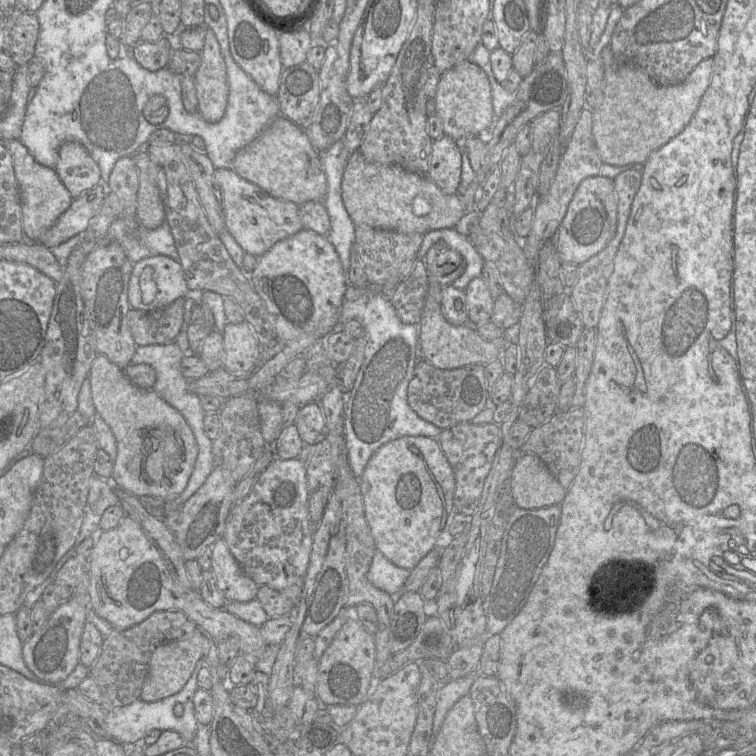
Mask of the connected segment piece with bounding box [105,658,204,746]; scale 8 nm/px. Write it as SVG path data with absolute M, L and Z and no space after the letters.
M201 658L184 687L176 694L155 702L145 702L138 699L129 705L107 712L105 717L106 737L124 746L132 746L133 744L141 744L151 730L173 730L179 733L187 743L191 743L198 728L193 697L195 691L199 688L197 676L203 665L204 660Z

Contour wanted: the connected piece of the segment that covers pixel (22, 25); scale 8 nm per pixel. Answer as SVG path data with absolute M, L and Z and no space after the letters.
M25 13L15 22L5 52L18 65L28 65L35 57L39 21L35 13Z

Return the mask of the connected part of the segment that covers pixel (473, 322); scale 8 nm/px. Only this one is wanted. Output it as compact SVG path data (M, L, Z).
M482 276L472 279L465 289L467 314L471 326L481 325L491 319L494 309L492 297Z

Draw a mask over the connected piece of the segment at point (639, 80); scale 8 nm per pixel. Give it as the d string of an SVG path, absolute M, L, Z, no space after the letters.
M610 46L603 48L603 101L593 110L592 134L603 163L624 166L644 163L651 152L678 135L691 121L710 86L714 56L700 62L680 83L662 86L634 62L619 61Z

